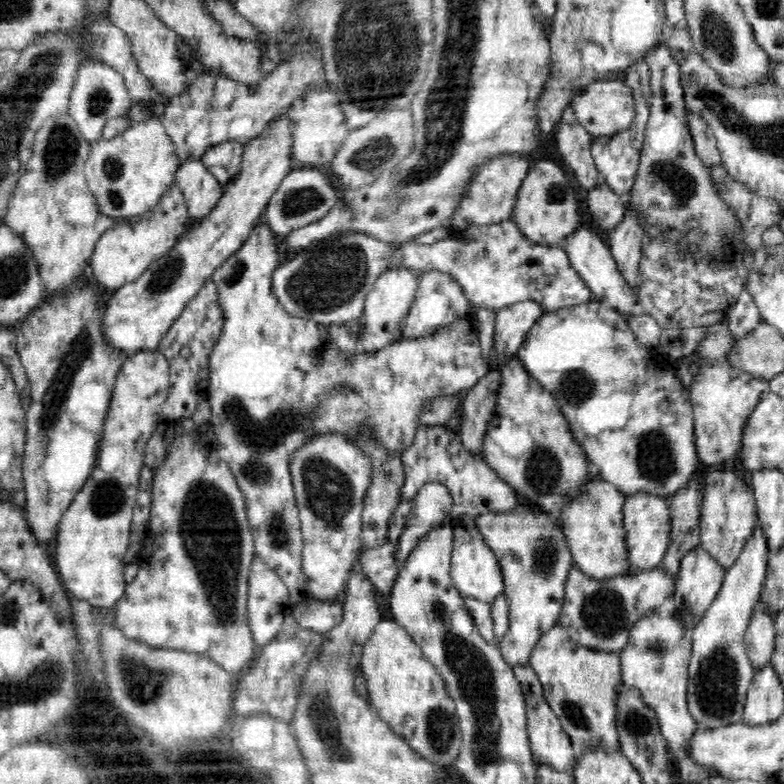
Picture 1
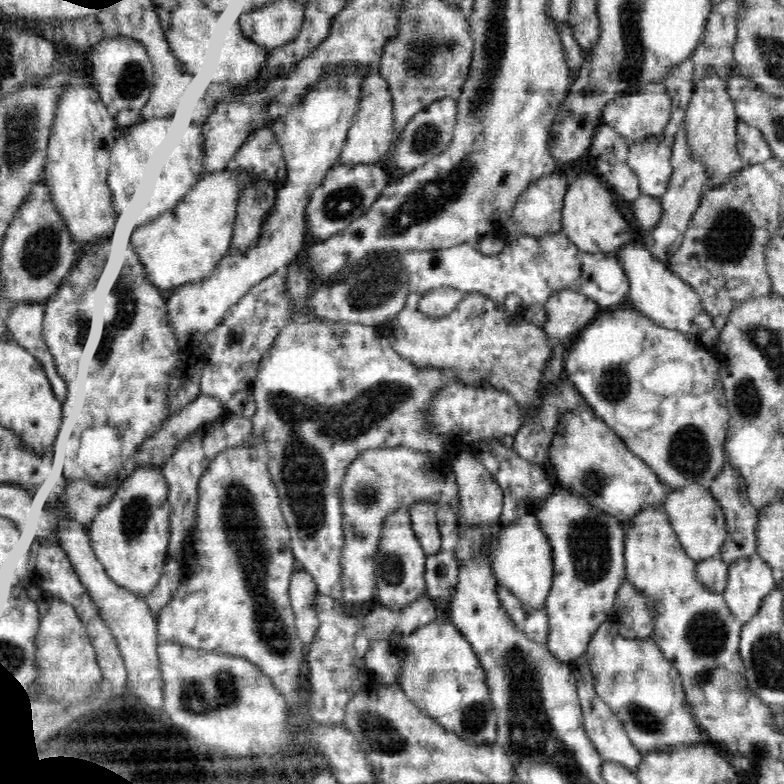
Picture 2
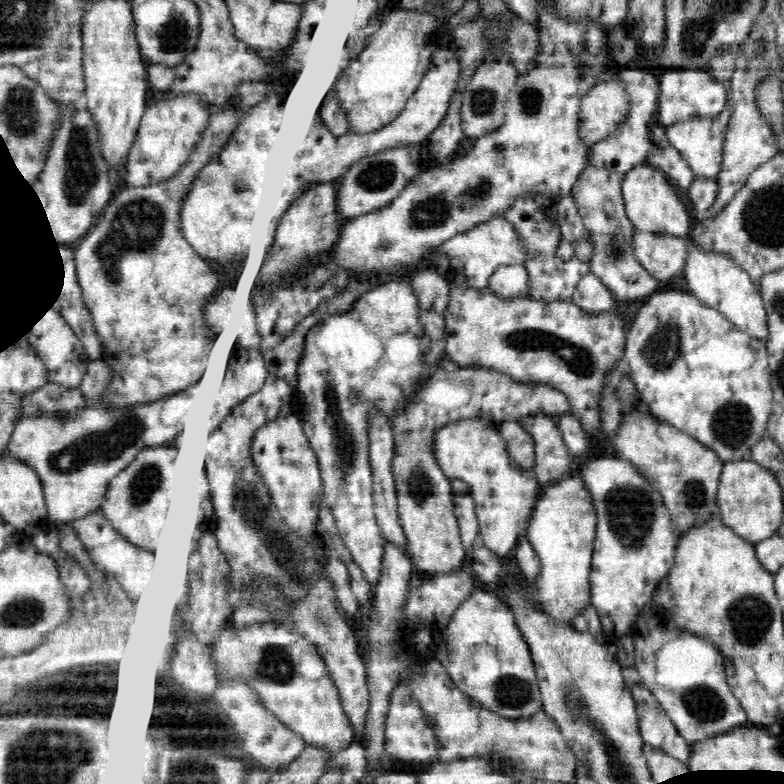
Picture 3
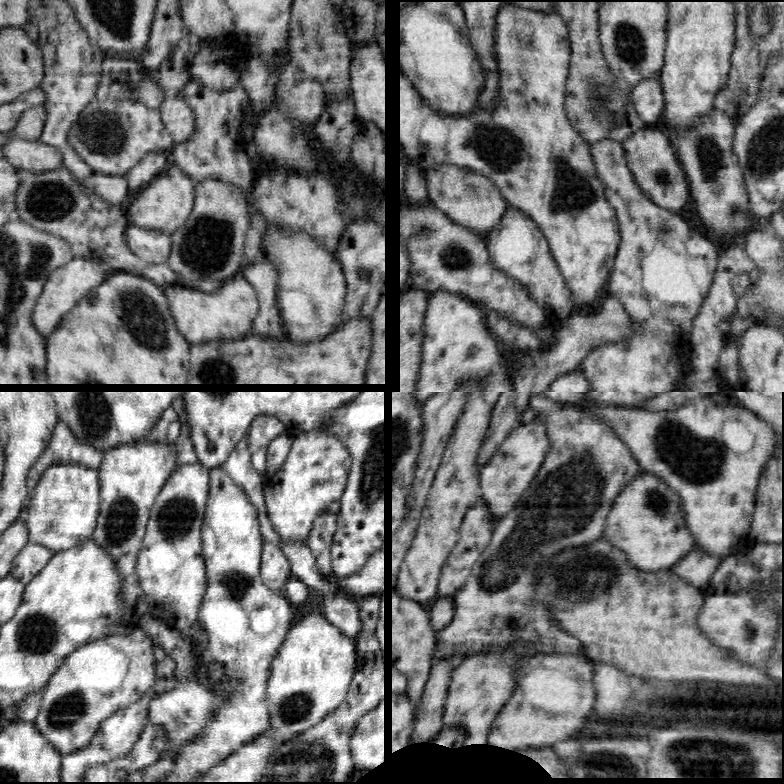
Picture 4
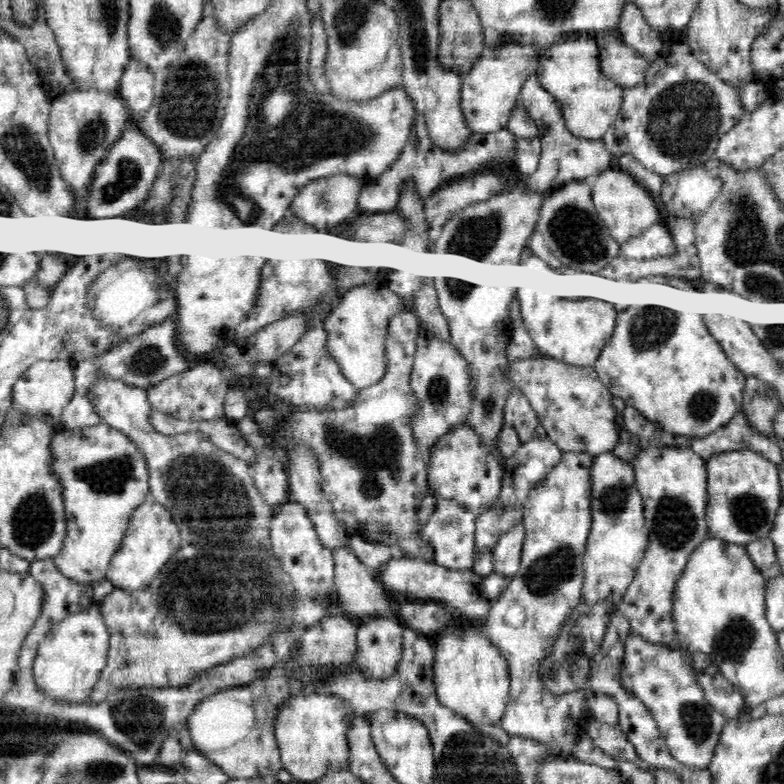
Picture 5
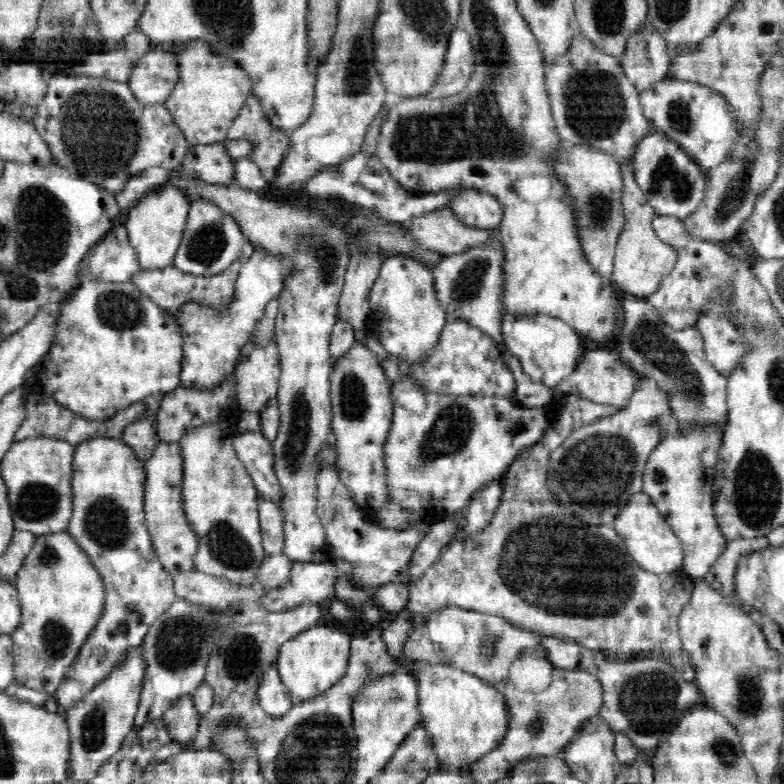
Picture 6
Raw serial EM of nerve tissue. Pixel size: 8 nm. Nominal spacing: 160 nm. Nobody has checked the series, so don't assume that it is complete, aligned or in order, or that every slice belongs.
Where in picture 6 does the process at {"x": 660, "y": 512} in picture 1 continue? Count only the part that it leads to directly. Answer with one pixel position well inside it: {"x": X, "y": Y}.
{"x": 37, "y": 471}

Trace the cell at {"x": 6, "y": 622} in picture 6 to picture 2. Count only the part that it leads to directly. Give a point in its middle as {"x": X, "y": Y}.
{"x": 750, "y": 582}

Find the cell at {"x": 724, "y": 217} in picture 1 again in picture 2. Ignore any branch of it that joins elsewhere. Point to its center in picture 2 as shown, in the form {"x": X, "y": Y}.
{"x": 714, "y": 120}

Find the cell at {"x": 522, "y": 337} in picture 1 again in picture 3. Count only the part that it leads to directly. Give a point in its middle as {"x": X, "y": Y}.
{"x": 598, "y": 195}

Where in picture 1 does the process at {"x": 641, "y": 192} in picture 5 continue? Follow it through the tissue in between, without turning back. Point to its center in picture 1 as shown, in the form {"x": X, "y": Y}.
{"x": 548, "y": 211}

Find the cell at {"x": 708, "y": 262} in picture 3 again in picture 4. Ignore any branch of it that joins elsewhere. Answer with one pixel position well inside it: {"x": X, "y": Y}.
{"x": 68, "y": 282}

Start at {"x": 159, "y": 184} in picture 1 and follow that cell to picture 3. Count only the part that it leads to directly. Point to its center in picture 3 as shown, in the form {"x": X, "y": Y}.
{"x": 171, "y": 129}

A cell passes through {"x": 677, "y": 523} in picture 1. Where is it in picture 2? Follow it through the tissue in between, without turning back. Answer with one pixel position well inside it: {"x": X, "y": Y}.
{"x": 729, "y": 488}

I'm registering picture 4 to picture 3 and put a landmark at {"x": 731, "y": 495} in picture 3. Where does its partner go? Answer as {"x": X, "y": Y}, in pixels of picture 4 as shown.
{"x": 93, "y": 509}

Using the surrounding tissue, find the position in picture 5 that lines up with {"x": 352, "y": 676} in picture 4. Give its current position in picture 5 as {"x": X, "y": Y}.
{"x": 423, "y": 689}

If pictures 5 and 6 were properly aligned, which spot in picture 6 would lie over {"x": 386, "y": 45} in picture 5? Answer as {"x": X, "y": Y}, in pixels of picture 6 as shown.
{"x": 396, "y": 53}

